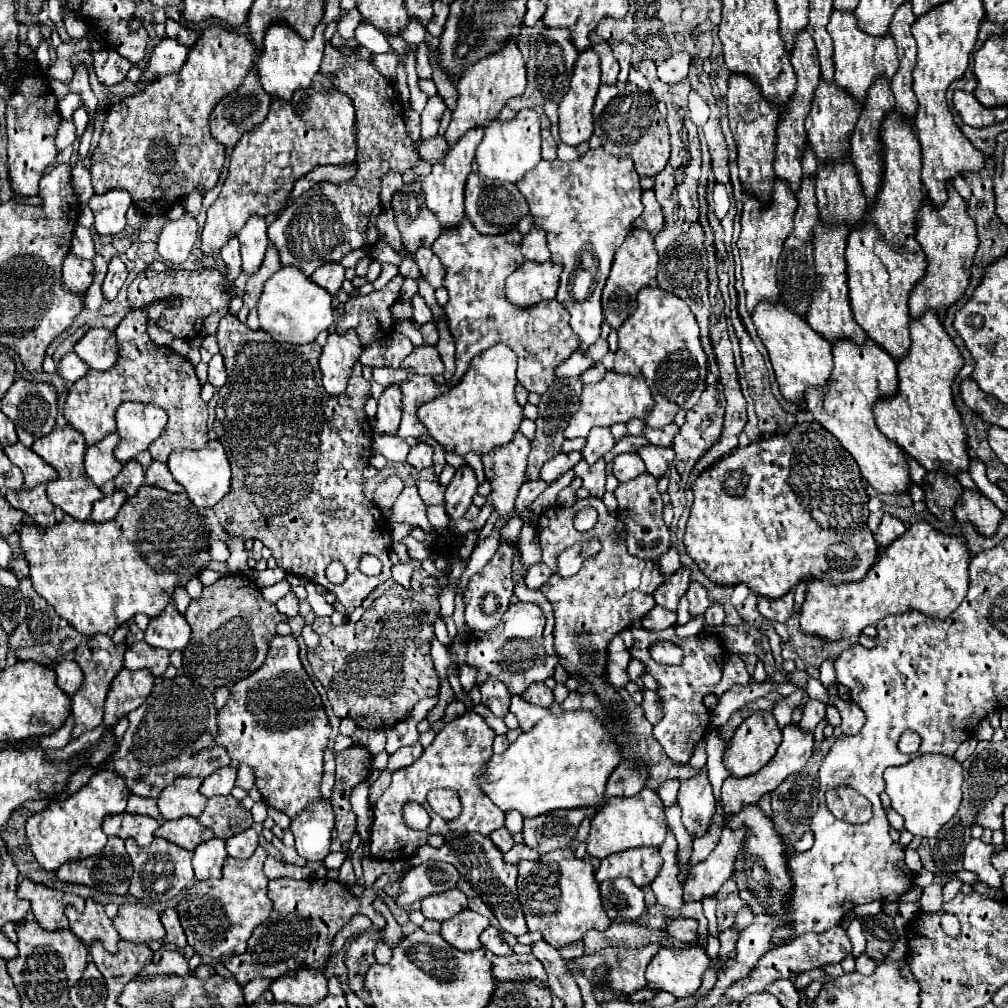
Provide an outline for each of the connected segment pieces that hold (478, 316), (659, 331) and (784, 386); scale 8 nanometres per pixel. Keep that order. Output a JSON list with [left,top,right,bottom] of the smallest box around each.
[[431,220,581,394],[613,288,707,428],[753,300,833,410]]

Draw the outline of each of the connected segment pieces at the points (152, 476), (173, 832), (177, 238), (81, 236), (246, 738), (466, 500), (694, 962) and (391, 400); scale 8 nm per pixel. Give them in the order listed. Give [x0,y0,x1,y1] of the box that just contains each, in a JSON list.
[[145,460,183,493],[155,818,213,850],[157,214,197,264],[70,224,96,260],[215,634,331,818],[445,466,477,520],[645,946,711,998],[371,386,403,436]]

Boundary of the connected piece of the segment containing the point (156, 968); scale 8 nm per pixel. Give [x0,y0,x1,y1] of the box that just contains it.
[143,948,189,976]

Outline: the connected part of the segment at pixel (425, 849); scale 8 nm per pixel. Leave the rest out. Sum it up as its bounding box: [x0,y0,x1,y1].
[411,832,527,936]

